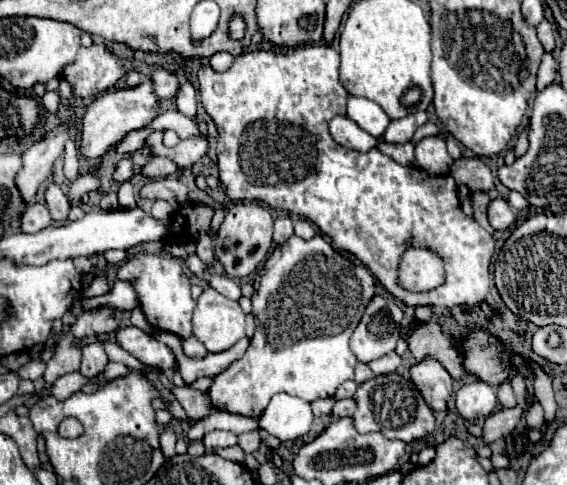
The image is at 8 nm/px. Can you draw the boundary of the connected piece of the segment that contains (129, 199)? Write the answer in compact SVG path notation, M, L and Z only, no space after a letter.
M124 182L118 190L118 202L120 202L120 208L134 208L136 206L136 196L132 192L132 184L130 182Z

